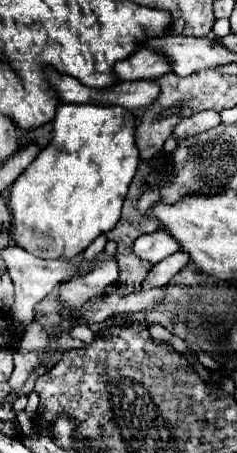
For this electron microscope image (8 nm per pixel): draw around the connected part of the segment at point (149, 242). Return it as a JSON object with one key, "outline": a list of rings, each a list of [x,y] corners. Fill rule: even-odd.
{"outline":[[[165,229],[145,233],[137,237],[135,243],[131,245],[131,253],[149,263],[159,263],[161,259],[173,255],[175,251],[179,251],[179,245],[175,243],[175,239],[171,239],[171,235]]]}

